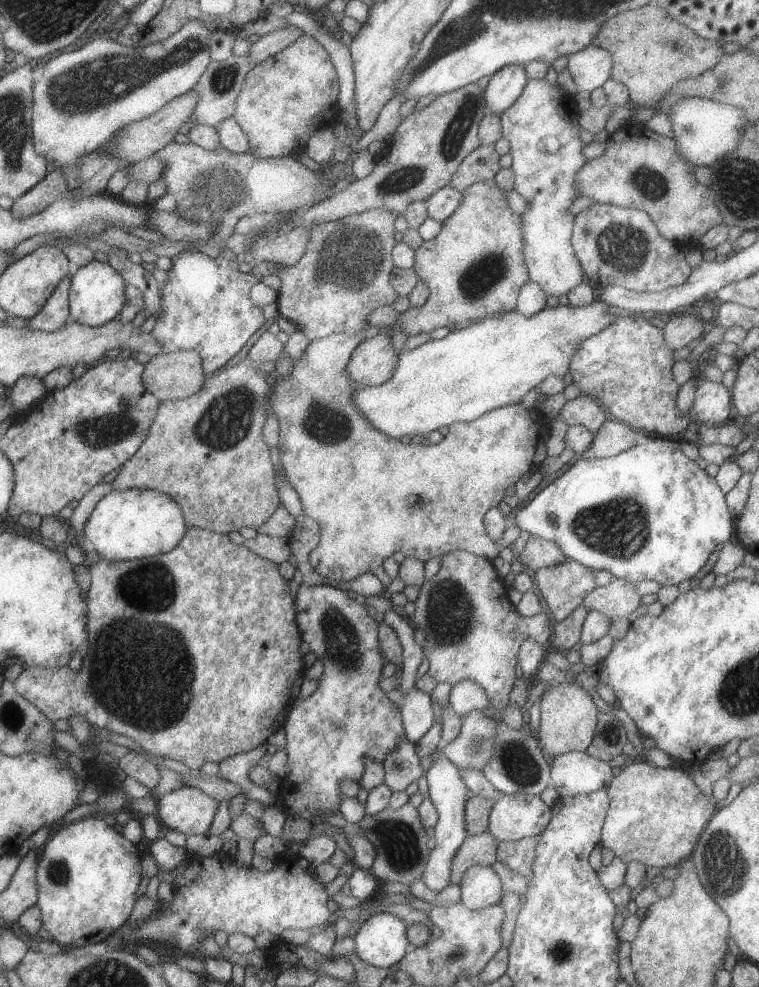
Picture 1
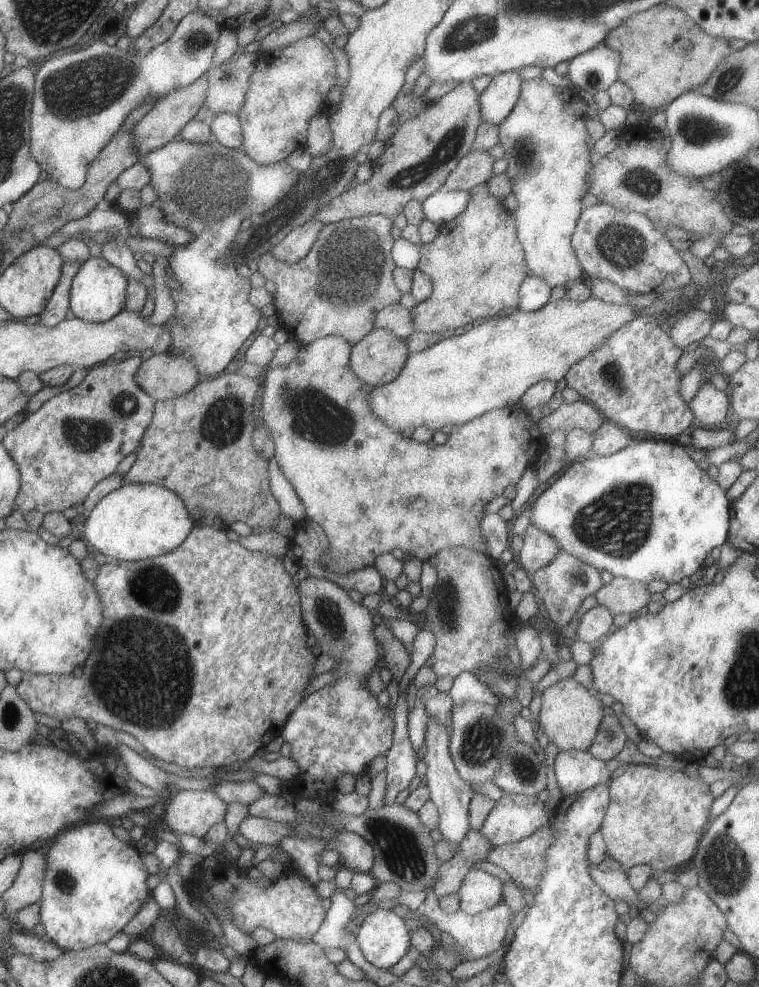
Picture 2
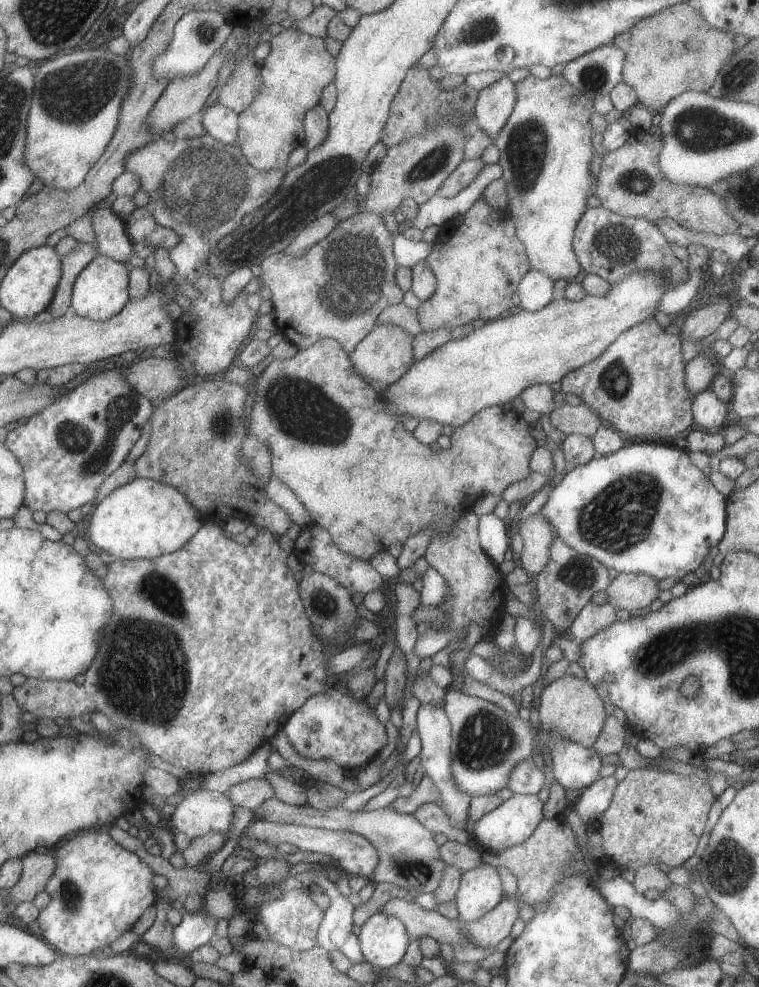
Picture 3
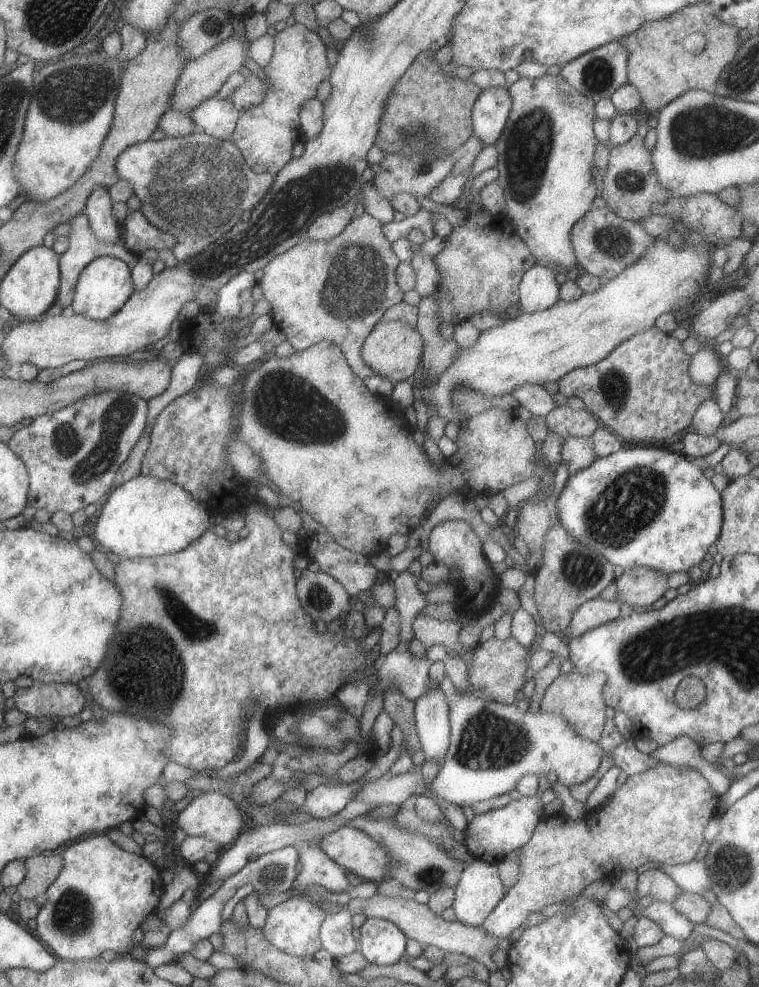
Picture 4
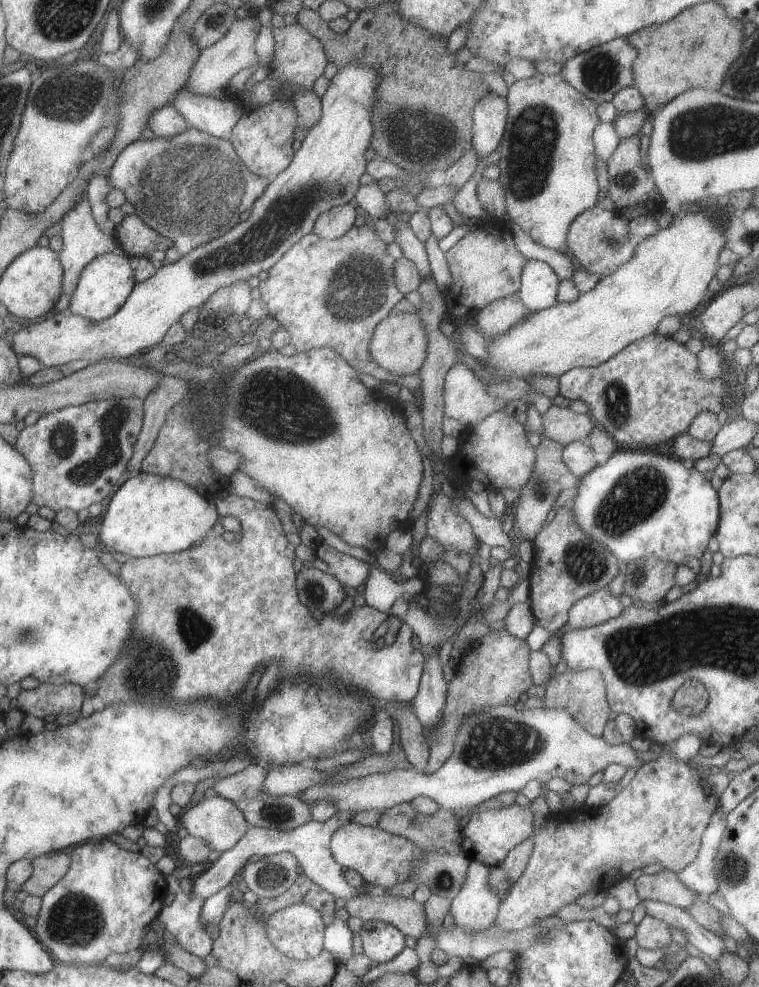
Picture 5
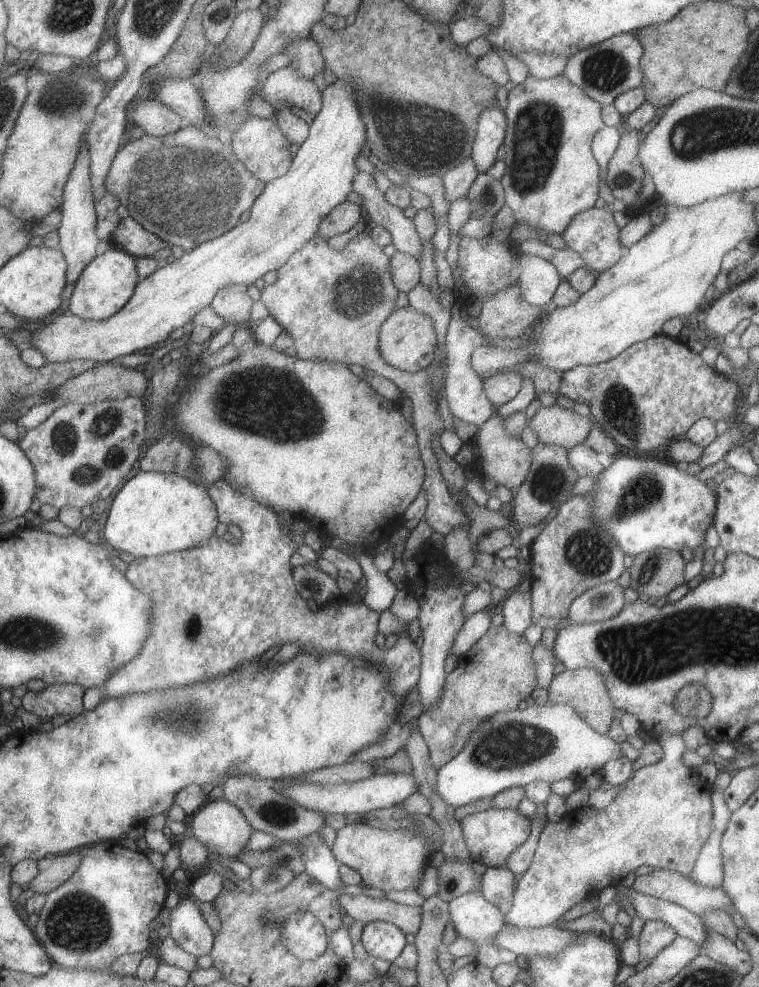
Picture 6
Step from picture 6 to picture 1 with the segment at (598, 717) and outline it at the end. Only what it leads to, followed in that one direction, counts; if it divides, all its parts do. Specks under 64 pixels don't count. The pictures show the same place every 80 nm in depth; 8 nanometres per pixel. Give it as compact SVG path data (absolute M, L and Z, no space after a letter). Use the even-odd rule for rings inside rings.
M551 682L551 686L540 696L539 726L536 740L546 756L555 758L569 751L584 751L595 732L597 708L583 688L570 683Z

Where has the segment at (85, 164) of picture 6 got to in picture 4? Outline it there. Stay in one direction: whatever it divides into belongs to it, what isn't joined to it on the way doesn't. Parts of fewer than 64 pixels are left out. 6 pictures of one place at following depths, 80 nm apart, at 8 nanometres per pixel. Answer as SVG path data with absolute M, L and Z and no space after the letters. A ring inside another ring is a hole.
M83 213L72 216L68 222L70 226L69 233L66 235L68 240L67 250L63 251L63 254L59 255L58 267L60 274L60 283L58 293L56 294L55 304L61 304L65 312L68 311L72 301L73 293L75 292L75 283L79 276L80 270L87 266L88 262L93 259L99 258L101 255L109 255L119 260L122 260L129 268L133 268L135 263L139 259L139 255L130 253L121 240L116 240L114 243L101 242L91 230L87 215Z

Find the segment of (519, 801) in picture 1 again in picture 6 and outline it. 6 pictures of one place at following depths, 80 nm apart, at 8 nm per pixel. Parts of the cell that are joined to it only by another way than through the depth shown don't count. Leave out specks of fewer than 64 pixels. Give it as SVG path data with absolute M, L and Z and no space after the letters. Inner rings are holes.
M491 808L482 812L463 816L458 820L463 827L463 835L471 860L479 861L486 867L505 867L509 854L513 852L530 833L530 819L517 809Z

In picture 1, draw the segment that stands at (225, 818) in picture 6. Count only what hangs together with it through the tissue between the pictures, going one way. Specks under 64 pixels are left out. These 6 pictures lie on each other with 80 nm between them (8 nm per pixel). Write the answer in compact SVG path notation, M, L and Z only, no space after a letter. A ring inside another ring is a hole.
M183 786L157 798L157 818L184 836L205 835L218 801L201 789Z

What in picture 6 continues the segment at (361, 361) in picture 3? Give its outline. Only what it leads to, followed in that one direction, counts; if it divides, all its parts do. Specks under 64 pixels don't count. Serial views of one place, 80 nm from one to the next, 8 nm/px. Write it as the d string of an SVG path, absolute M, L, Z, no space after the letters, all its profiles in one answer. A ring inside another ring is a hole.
M409 305L393 312L383 321L378 332L380 357L391 366L408 373L427 368L436 354L435 328L426 314Z

